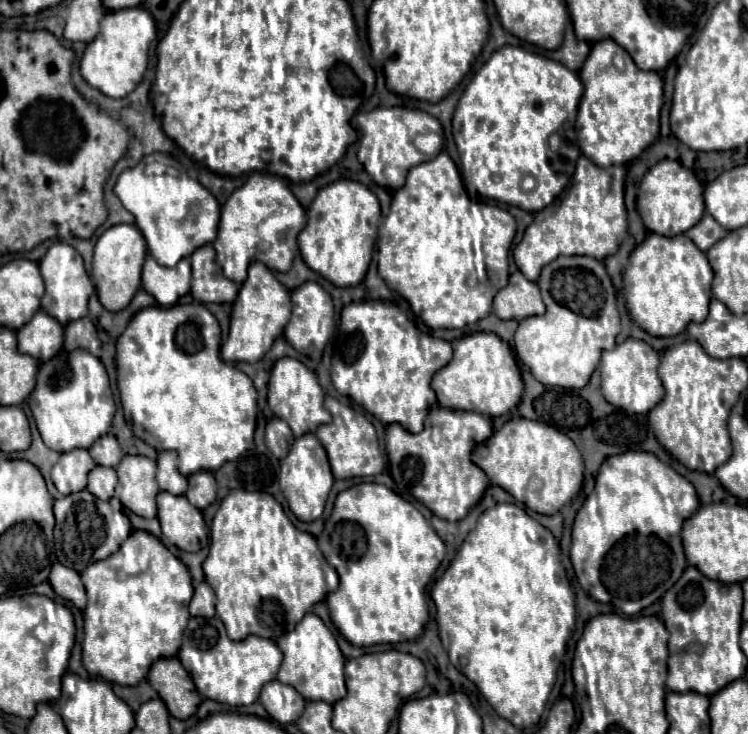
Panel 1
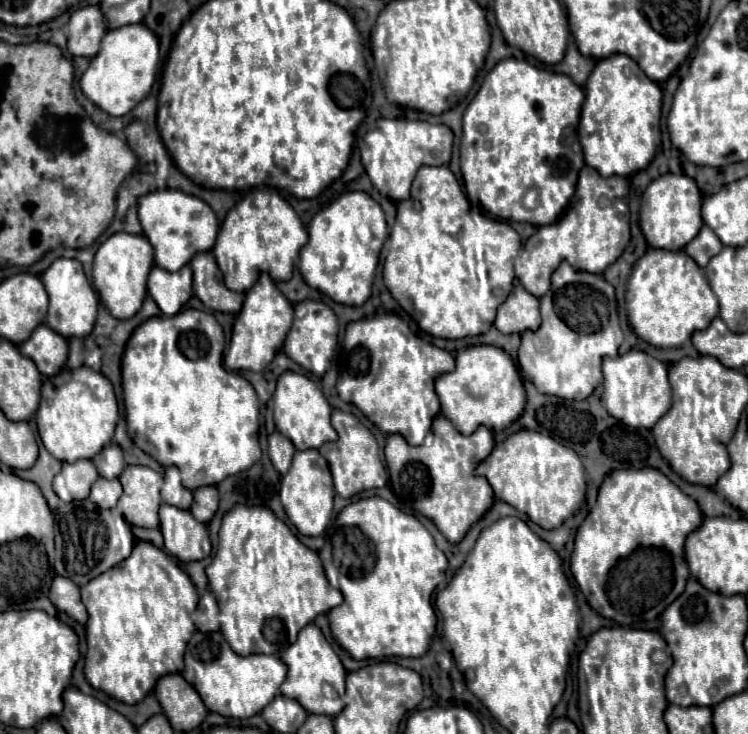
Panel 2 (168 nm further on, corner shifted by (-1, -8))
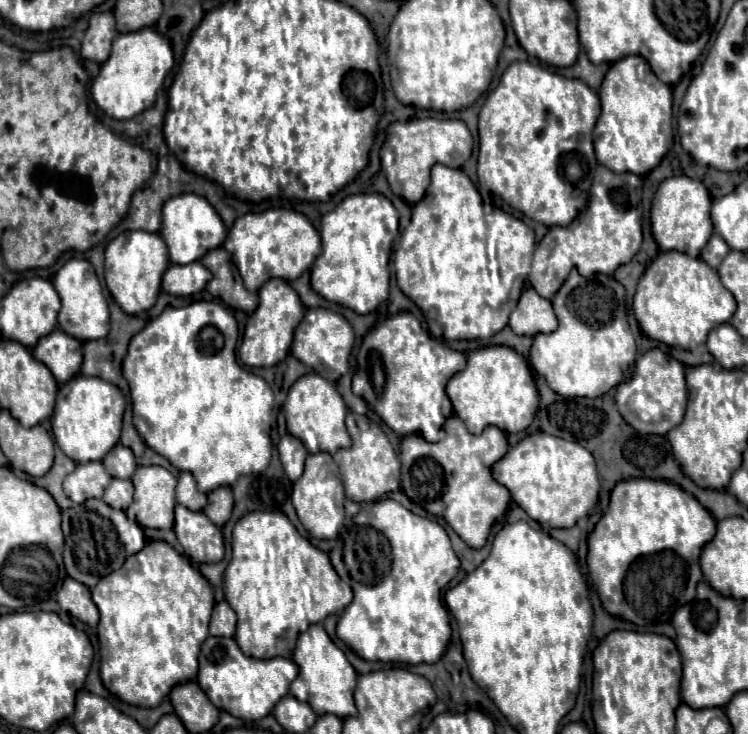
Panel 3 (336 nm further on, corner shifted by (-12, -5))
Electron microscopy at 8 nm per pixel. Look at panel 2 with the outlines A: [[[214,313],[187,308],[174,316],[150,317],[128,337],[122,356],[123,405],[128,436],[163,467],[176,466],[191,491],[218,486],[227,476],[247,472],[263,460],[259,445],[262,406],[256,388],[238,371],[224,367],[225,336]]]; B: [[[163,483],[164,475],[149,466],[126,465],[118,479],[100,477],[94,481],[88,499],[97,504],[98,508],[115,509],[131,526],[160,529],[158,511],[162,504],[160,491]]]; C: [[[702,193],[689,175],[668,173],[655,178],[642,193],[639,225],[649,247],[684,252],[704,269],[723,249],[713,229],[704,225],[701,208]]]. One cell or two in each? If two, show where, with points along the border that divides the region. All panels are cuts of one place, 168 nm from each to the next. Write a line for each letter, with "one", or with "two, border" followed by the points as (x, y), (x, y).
A: one
B: two, border (118, 478), (122, 491), (116, 501), (115, 508)
C: two, border (703, 224), (694, 237), (684, 249)

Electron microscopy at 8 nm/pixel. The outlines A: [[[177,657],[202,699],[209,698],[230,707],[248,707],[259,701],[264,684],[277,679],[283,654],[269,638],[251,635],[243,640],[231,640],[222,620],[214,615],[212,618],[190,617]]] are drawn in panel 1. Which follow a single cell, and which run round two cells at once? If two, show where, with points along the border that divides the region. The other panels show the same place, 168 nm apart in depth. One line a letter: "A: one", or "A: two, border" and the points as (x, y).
A: one

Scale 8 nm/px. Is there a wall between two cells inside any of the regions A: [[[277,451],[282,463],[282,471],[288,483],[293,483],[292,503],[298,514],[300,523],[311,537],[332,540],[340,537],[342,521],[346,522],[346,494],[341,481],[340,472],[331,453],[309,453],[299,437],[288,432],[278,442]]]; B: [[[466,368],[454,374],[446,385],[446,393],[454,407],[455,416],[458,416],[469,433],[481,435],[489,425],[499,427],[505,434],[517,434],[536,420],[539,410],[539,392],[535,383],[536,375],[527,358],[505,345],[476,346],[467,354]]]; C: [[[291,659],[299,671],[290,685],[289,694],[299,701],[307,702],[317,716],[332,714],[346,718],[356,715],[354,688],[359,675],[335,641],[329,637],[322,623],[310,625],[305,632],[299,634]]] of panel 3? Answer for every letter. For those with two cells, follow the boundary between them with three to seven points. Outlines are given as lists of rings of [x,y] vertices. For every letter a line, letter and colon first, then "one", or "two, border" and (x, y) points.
A: two, border (309, 453), (305, 457), (302, 472), (292, 482)
B: one
C: one

